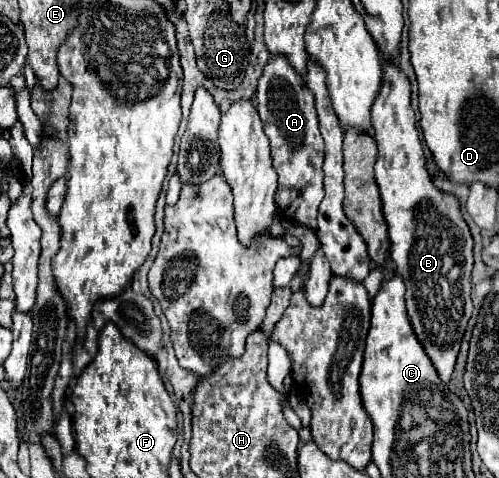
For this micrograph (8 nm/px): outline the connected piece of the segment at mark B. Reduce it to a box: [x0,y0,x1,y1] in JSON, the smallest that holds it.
[372,62,474,384]

